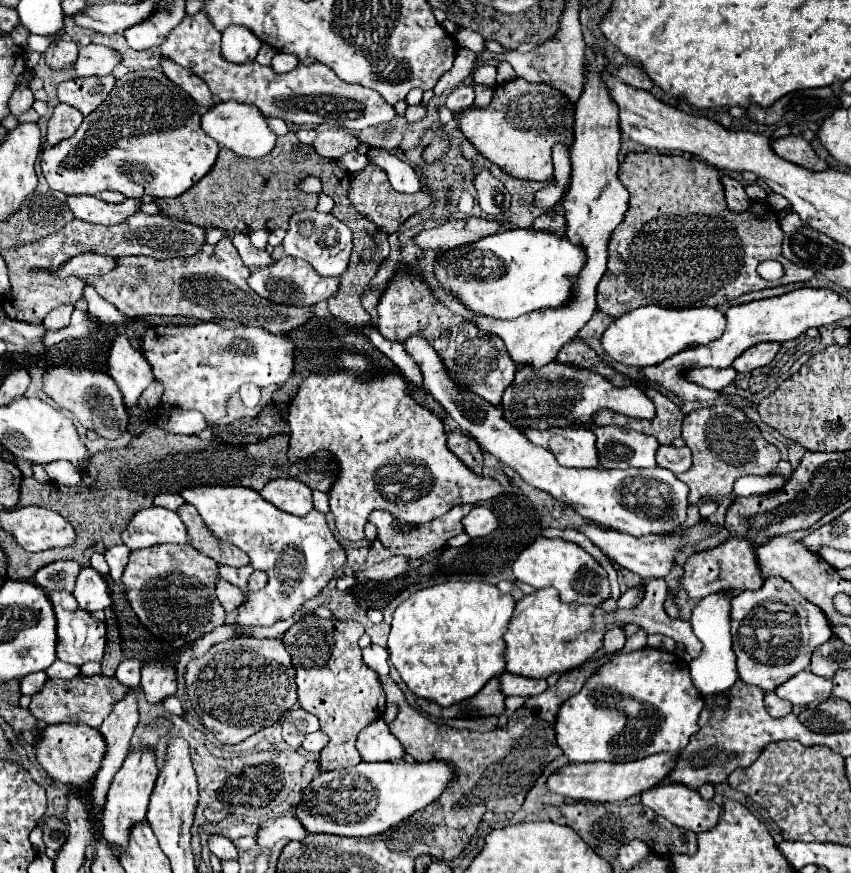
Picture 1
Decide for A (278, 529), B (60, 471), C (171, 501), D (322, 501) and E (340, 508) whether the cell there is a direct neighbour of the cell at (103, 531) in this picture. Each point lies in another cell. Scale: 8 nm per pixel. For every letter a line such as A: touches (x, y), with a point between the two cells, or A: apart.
A: touches (222, 485)
B: touches (68, 485)
C: touches (164, 492)
D: touches (320, 490)
E: touches (313, 455)

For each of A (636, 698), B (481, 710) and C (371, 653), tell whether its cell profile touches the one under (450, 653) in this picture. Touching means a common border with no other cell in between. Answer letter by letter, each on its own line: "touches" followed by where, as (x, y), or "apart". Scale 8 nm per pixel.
A: apart
B: touches (459, 701)
C: touches (388, 654)

